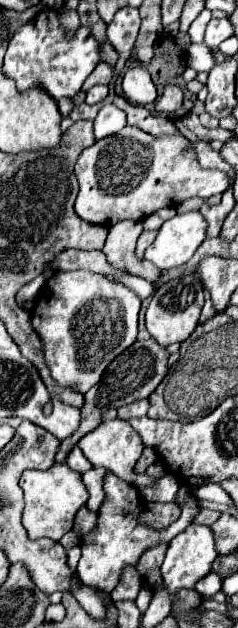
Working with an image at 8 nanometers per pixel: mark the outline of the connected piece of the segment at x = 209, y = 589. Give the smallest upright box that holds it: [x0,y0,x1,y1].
[195,574,221,596]

